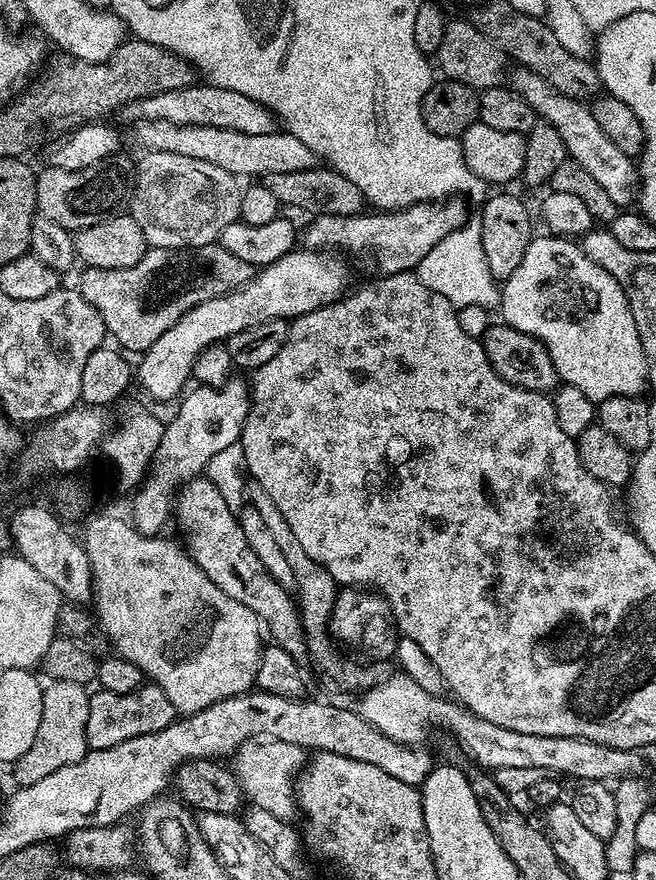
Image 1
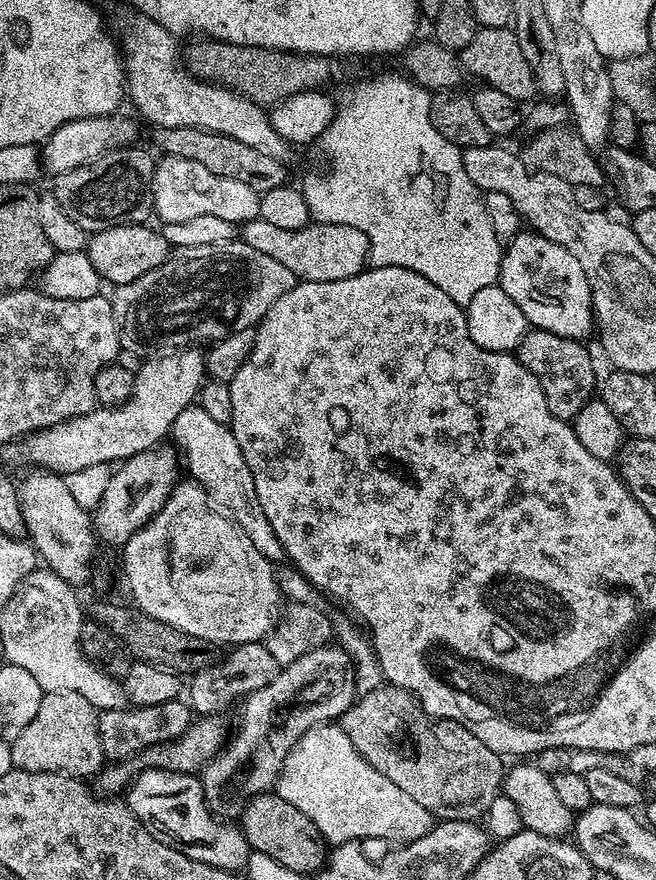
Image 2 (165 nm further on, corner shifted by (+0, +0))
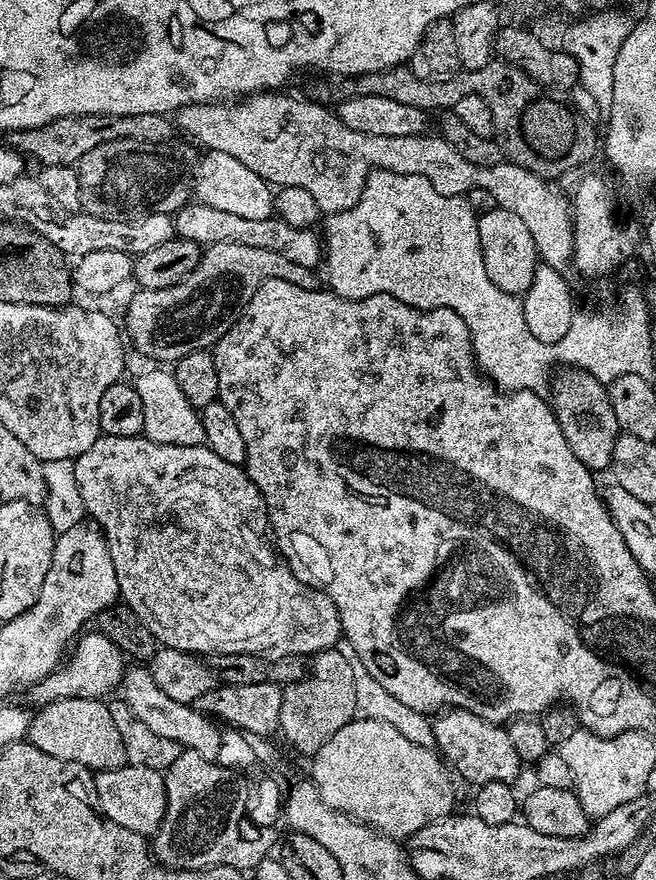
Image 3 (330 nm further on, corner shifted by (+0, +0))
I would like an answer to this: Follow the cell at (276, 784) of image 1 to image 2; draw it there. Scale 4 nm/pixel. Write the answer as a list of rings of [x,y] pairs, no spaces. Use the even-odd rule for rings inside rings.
[[[336,722],[319,724],[298,738],[275,782],[274,792],[286,802],[290,802],[295,809],[306,814],[323,839],[332,846],[345,844],[351,840],[361,842],[417,840],[425,836],[434,823],[430,810],[426,810],[421,803],[414,802],[414,799],[410,798],[401,787],[390,782],[389,778],[370,766],[370,762],[354,748],[353,742],[350,742],[350,738]]]

